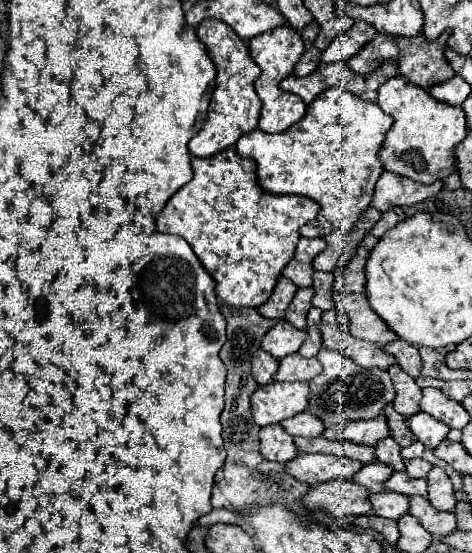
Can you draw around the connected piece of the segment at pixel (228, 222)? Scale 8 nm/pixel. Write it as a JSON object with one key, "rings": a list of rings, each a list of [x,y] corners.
{"rings":[[[227,148],[209,158],[193,158],[191,164],[193,180],[169,198],[157,216],[157,230],[177,234],[189,242],[205,270],[217,282],[215,292],[223,304],[233,308],[257,308],[271,296],[281,270],[293,258],[299,242],[299,228],[317,216],[319,206],[307,196],[283,196],[263,190],[257,182],[255,162],[235,154],[235,148]]]}

